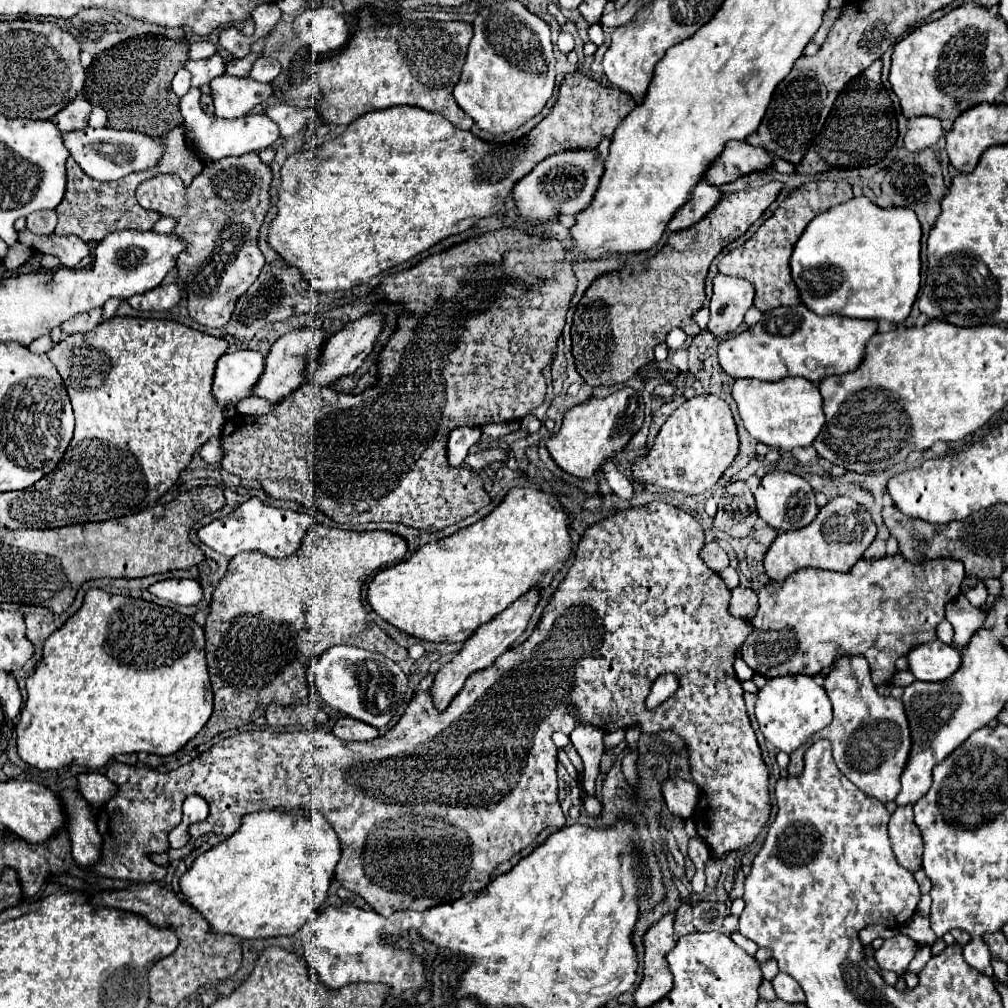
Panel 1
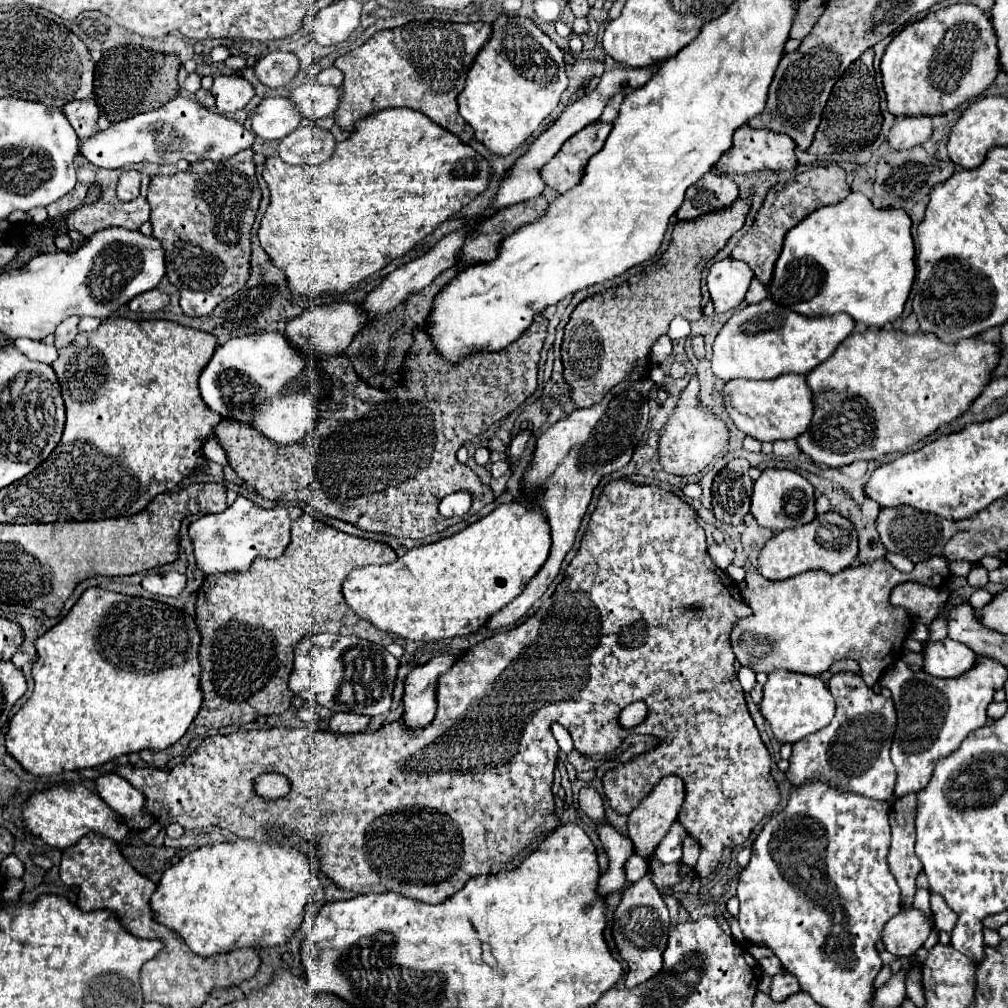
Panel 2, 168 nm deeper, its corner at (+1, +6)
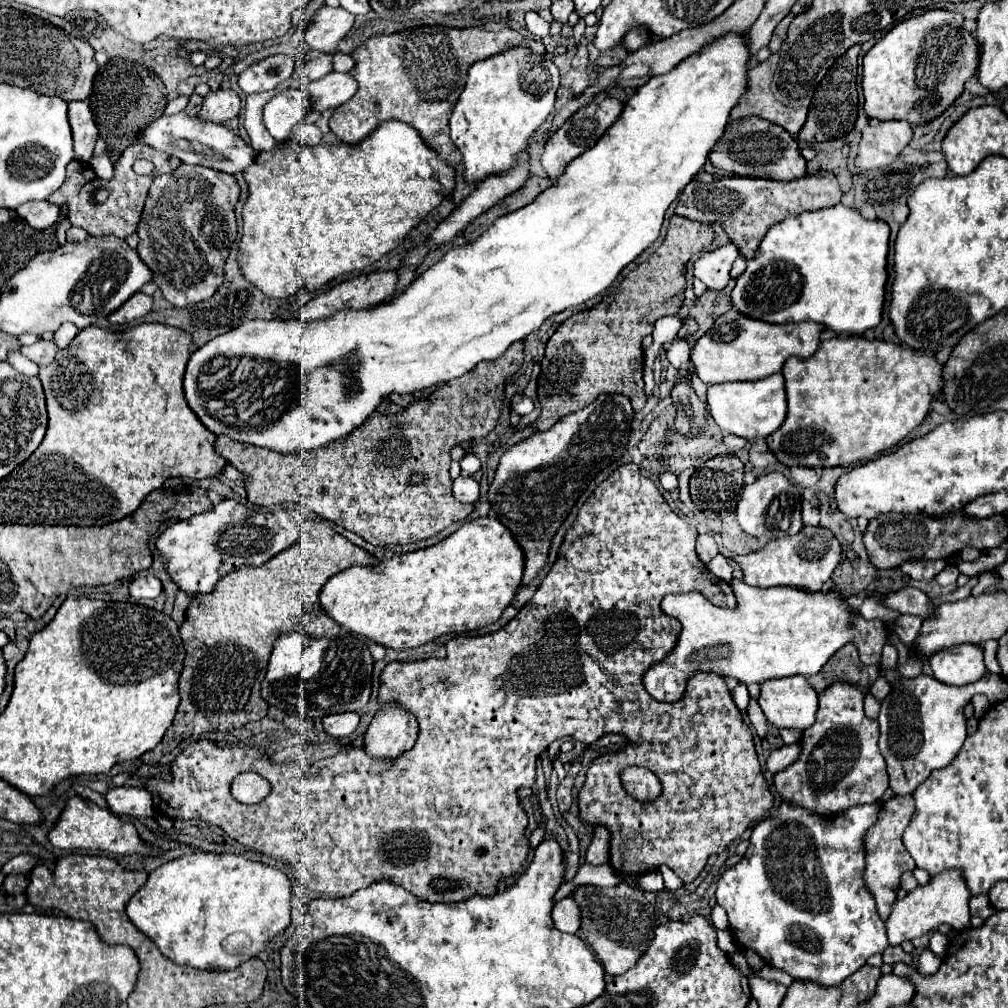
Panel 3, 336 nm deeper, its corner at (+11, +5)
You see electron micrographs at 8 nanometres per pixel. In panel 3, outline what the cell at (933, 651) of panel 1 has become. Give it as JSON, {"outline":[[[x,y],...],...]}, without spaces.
{"outline":[[[962,644],[952,652],[938,652],[930,660],[932,676],[950,686],[964,686],[986,674],[984,650],[978,644]]]}

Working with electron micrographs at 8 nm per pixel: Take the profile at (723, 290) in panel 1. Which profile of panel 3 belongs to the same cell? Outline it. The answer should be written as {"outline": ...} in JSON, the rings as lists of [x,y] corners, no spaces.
{"outline":[[[724,244],[712,252],[702,254],[694,262],[694,276],[702,280],[712,290],[722,290],[730,280],[730,268],[732,262],[738,258],[736,244]]]}

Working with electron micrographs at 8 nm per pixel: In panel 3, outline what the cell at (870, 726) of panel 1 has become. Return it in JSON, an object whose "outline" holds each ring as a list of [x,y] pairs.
{"outline":[[[836,682],[824,690],[824,696],[820,694],[816,722],[812,724],[812,728],[806,728],[802,734],[802,740],[804,740],[802,756],[794,764],[790,764],[786,770],[774,774],[776,792],[786,802],[800,806],[808,812],[816,812],[830,818],[830,816],[846,812],[852,806],[880,800],[880,796],[888,788],[888,772],[886,772],[886,762],[878,750],[878,724],[866,718],[862,704],[864,704],[864,694],[848,682]]]}

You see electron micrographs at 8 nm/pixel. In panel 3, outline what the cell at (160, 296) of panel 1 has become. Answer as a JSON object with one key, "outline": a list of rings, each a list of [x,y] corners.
{"outline":[[[136,292],[122,308],[118,308],[116,312],[112,312],[108,316],[108,320],[112,324],[124,324],[124,322],[132,322],[136,318],[146,316],[150,310],[152,310],[152,296]]]}

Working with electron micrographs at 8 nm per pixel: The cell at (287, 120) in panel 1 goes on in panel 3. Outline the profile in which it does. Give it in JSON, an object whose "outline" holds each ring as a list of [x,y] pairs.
{"outline":[[[330,72],[330,74],[310,82],[308,90],[312,96],[312,110],[326,112],[326,110],[338,108],[344,102],[348,102],[356,94],[358,82],[348,72],[346,74],[344,72]]]}

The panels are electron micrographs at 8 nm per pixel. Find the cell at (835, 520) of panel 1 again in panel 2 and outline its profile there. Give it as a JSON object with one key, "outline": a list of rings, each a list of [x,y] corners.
{"outline":[[[826,511],[816,515],[814,521],[802,527],[776,533],[760,551],[758,569],[766,579],[772,581],[788,579],[810,569],[824,569],[830,573],[838,573],[852,565],[856,553],[858,553],[858,533],[852,521],[836,511]]]}

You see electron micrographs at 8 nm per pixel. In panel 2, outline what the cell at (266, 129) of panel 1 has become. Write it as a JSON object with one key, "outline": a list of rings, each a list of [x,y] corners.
{"outline":[[[270,97],[262,99],[250,117],[252,133],[264,141],[276,141],[292,133],[300,125],[300,115],[294,111],[290,99]]]}

